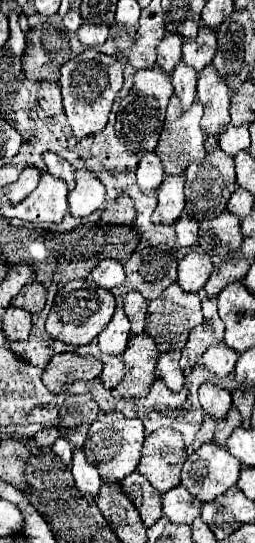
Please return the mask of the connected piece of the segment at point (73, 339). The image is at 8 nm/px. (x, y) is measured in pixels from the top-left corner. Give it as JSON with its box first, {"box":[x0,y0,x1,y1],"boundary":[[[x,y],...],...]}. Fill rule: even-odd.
{"box":[45,279,115,347],"boundary":[[[87,279],[71,281],[65,287],[61,287],[61,291],[57,291],[45,329],[53,339],[63,341],[73,347],[81,347],[97,339],[97,335],[109,325],[113,311],[115,311],[115,299],[111,291],[105,291]]]}

